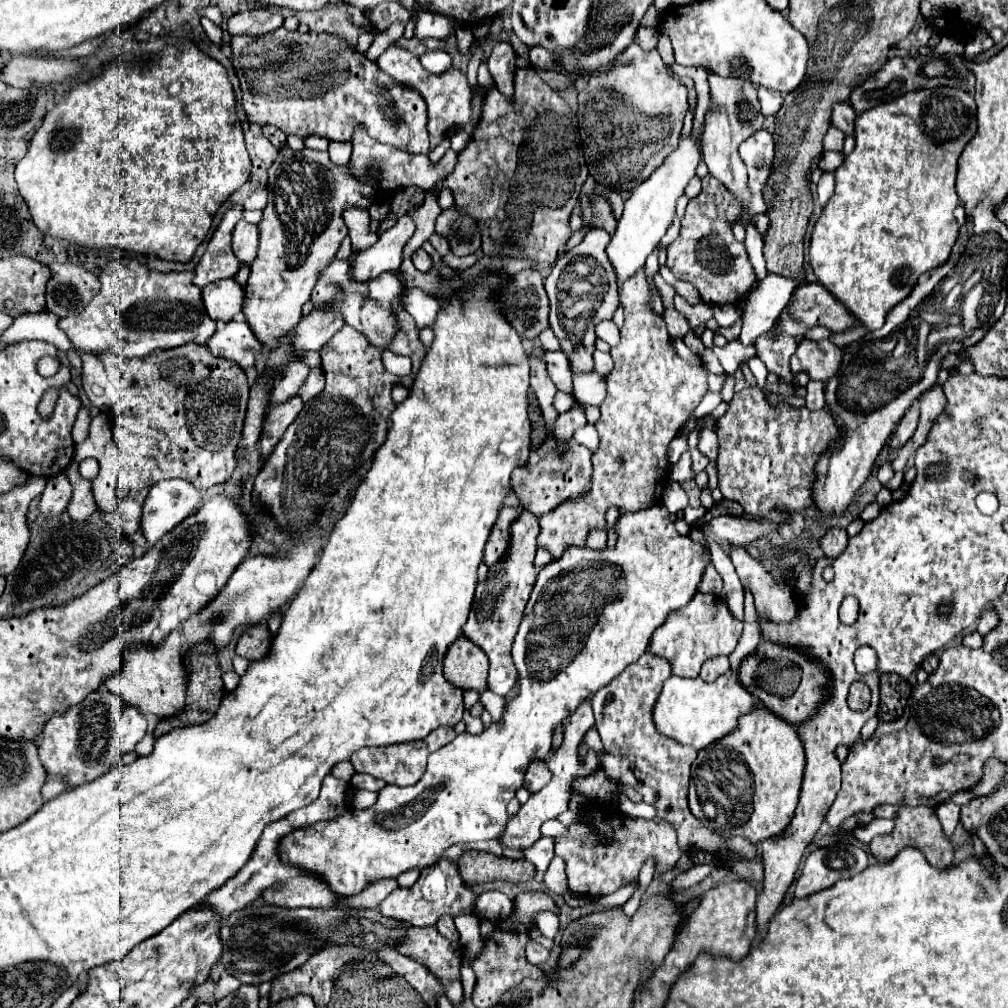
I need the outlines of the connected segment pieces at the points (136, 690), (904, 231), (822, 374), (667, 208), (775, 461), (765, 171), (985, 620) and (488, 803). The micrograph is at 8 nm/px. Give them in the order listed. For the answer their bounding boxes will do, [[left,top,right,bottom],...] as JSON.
[[106,632,186,718],[810,86,974,330],[790,338,842,380],[606,134,700,284],[716,388,838,542],[738,130,774,214],[976,610,996,636],[280,504,710,896]]

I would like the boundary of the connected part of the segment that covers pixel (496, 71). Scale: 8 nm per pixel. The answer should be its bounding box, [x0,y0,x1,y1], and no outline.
[488,42,516,100]

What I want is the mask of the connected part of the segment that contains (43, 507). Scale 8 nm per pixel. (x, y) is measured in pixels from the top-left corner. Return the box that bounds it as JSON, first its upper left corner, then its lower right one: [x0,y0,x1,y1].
[40,472,72,518]

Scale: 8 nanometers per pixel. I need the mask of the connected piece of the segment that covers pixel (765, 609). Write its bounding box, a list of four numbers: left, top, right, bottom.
[730,546,798,622]

